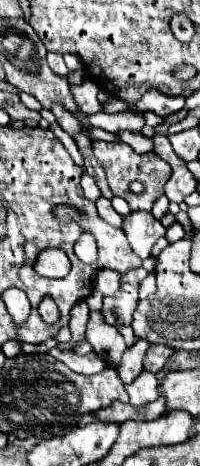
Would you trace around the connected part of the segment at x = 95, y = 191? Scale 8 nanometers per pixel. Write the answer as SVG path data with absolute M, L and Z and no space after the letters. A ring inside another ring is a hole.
M84 171L80 185L86 198L96 202L101 197L101 192L93 179L86 171Z

